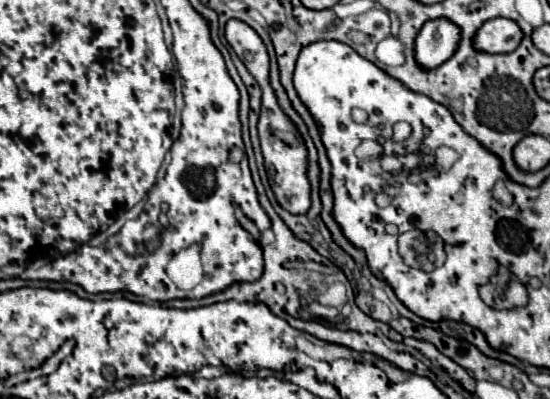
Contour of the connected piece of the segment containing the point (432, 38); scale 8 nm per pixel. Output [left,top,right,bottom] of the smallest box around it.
[416,17,460,69]

